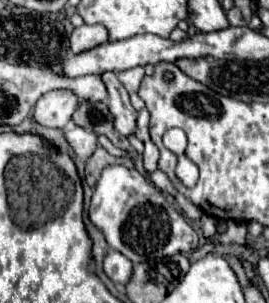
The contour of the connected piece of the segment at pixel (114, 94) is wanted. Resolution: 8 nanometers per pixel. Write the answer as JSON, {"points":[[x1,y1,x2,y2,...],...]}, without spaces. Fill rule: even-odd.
{"points":[[103,72,101,80,107,86,107,108,113,116,113,126,121,136,129,136,135,130,137,112,129,102,129,94,123,84,117,80,115,72]]}

